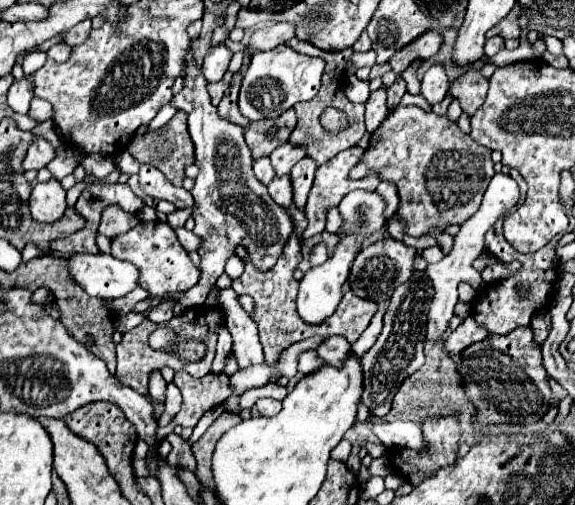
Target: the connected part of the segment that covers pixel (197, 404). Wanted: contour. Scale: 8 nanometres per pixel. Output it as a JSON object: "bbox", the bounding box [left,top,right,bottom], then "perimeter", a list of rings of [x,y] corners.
{"bbox":[158,371,232,439],"perimeter":[[[176,371],[174,383],[182,391],[184,401],[182,401],[182,409],[176,415],[176,419],[168,427],[158,429],[160,439],[164,439],[176,425],[196,427],[196,423],[200,421],[200,417],[206,411],[210,411],[216,405],[222,405],[232,395],[226,375],[216,377],[216,375],[208,373],[206,377],[196,379],[186,371]]]}

